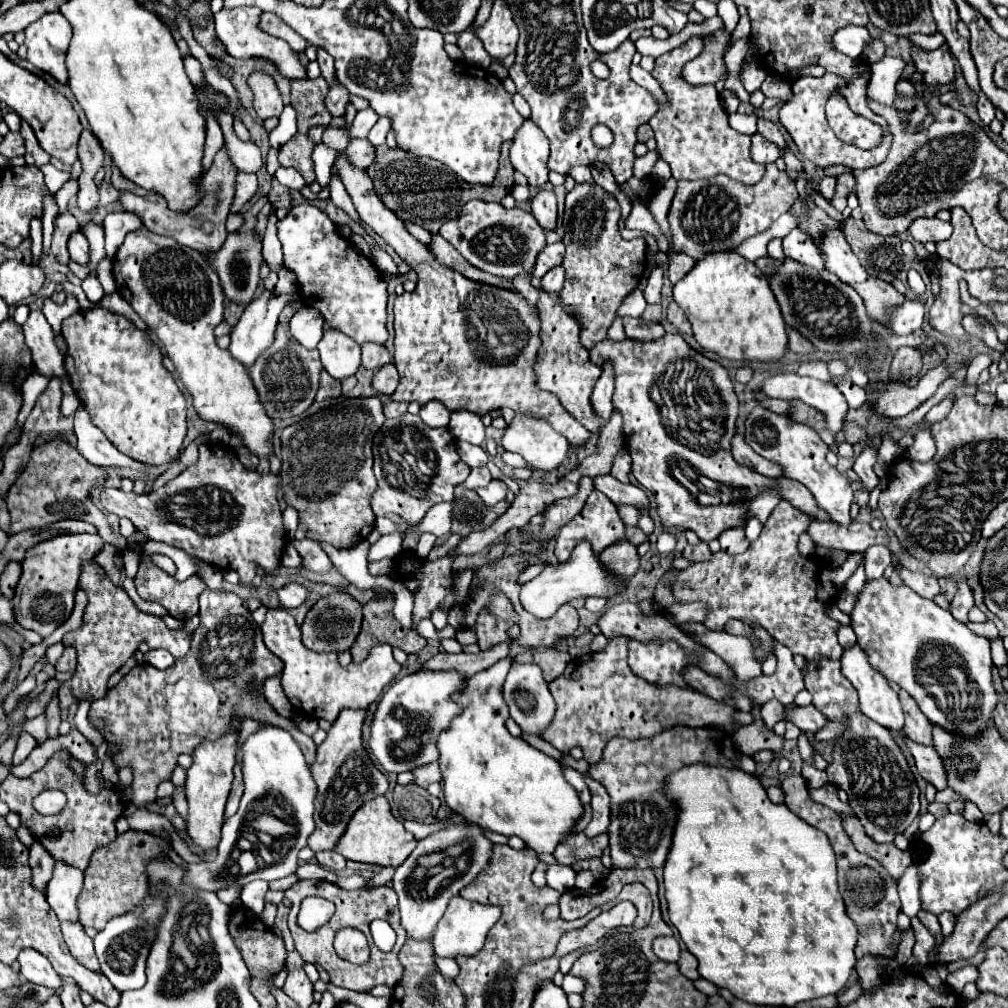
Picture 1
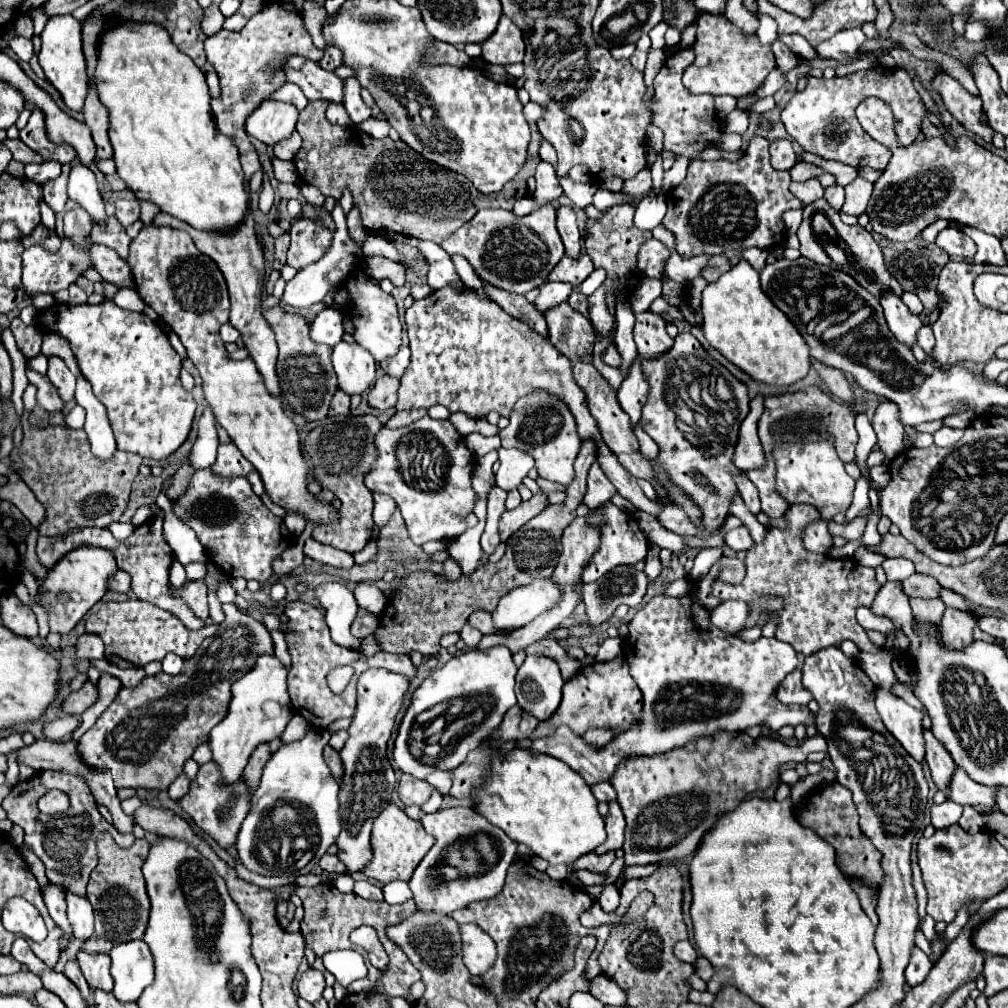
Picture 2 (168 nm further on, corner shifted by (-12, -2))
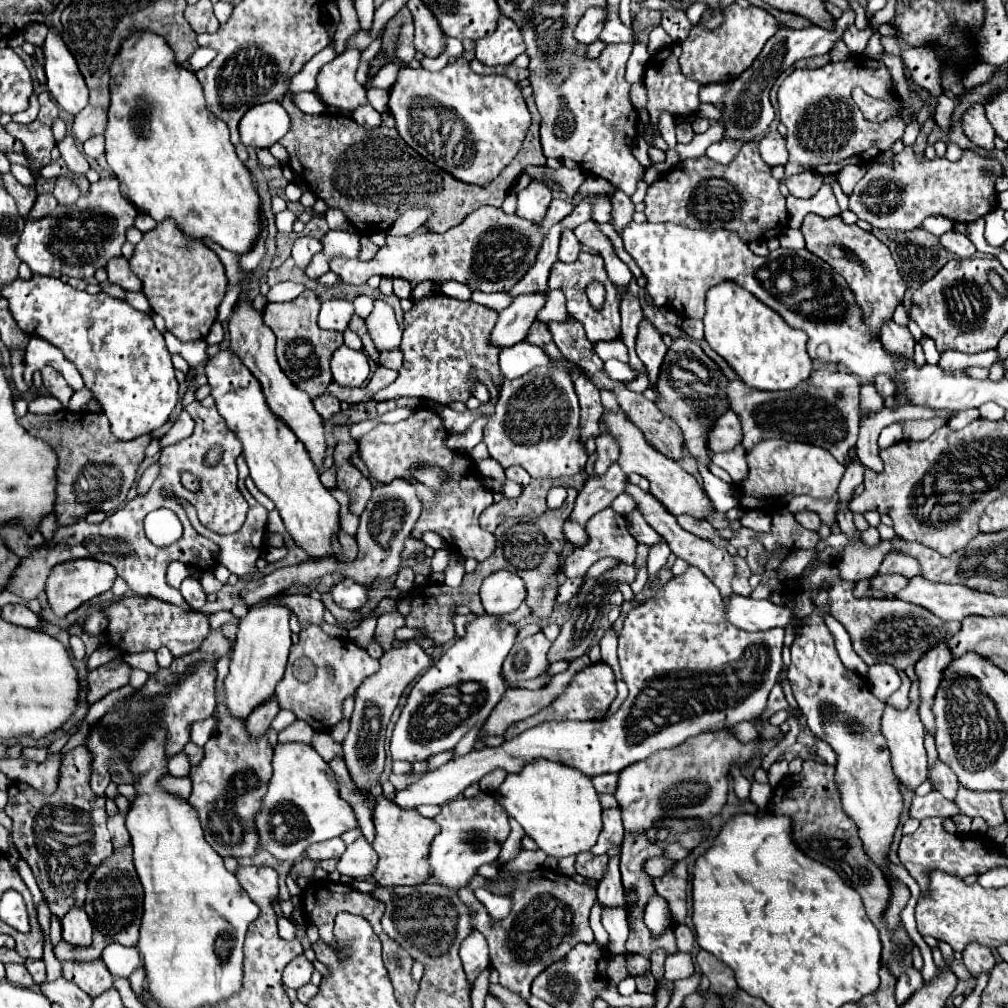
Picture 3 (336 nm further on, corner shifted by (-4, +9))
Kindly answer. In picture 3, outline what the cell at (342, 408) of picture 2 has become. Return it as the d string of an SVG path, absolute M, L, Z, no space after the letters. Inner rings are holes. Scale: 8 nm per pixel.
M321 394L321 396L315 400L315 410L317 410L325 420L329 420L333 414L339 412L339 400L333 398L333 396Z

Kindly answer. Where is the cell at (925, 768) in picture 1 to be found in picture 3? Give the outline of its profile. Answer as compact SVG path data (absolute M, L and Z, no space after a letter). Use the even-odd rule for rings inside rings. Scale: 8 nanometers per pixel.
M959 786L955 804L965 816L981 816L989 828L995 828L1005 822L1005 812L1001 808L1001 796L999 792L969 792L967 788Z

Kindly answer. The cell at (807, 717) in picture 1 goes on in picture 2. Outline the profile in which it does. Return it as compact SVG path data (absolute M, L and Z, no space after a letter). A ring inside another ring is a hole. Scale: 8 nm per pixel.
M669 595L653 597L629 621L629 637L623 641L623 653L631 665L631 675L643 693L641 723L627 733L621 733L601 749L587 745L565 725L561 725L555 735L535 739L531 745L531 751L535 753L547 753L565 761L587 781L587 785L609 781L609 775L613 775L617 763L625 755L665 753L673 747L683 747L685 743L697 737L711 735L715 731L745 731L755 725L767 725L771 731L779 731L783 725L815 725L817 715L811 713L807 707L783 705L775 699L775 689L799 663L795 649L775 637L761 637L755 643L747 643L735 635L725 635L723 631L717 631L717 627L709 623L709 609L699 605L693 595L685 595L679 599Z

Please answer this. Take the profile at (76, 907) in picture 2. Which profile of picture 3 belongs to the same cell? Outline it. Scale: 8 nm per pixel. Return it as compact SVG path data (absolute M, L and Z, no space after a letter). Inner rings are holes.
M69 910L69 914L65 916L65 920L61 920L61 928L63 928L63 940L79 946L79 948L87 948L91 946L91 922L85 910Z

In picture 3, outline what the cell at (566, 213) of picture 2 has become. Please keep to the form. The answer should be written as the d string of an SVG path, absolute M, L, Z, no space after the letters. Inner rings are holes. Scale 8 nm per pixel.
M563 232L561 236L561 246L559 246L559 260L561 262L575 262L579 256L579 240L575 238L573 232Z

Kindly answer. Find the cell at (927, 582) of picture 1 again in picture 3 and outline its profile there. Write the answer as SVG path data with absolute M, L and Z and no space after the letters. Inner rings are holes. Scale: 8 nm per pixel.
M877 574L877 576L873 576L873 578L869 580L869 586L871 586L873 590L879 590L879 592L883 592L883 594L893 596L893 594L897 594L901 588L905 588L907 582L909 582L909 580L903 580L903 576L883 576L883 574Z

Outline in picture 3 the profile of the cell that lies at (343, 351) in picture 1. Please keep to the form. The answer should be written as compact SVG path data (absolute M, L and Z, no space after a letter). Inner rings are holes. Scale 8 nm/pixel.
M341 346L331 358L333 380L345 388L357 388L369 378L369 360L363 350Z

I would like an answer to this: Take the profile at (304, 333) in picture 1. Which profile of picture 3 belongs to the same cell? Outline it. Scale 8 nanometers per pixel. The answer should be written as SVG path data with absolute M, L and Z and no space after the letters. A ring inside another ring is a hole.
M327 300L321 304L319 326L325 330L345 332L349 328L353 314L355 314L353 302L349 302L349 300Z

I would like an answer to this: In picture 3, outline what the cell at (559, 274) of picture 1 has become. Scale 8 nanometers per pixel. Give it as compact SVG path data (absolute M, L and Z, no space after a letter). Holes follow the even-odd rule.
M517 296L503 312L499 312L497 324L489 336L489 342L499 348L511 348L525 340L529 326L533 324L537 312L545 304L545 296Z

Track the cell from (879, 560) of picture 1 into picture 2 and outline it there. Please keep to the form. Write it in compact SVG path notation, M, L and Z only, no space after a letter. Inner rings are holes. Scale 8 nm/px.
M885 559L883 561L883 569L887 573L887 581L903 581L907 579L909 575L915 573L915 567L913 563L909 563L909 559Z

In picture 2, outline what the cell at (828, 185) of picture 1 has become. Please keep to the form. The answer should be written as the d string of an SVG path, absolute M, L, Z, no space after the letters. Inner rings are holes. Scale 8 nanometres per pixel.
M831 185L831 187L827 187L825 189L825 199L829 201L829 205L833 207L833 209L841 209L841 205L843 205L843 199L845 199L845 195L843 195L843 187L841 185Z

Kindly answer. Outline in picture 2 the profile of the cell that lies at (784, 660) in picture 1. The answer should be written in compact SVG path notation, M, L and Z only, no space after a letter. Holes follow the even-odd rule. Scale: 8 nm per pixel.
M795 669L793 673L789 673L781 681L781 685L777 689L777 699L785 705L795 705L795 703L797 705L807 705L813 699L801 683L801 669Z

